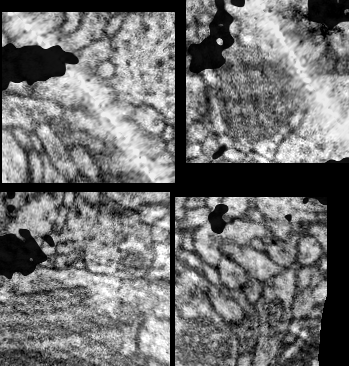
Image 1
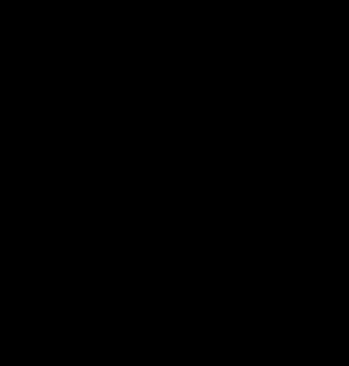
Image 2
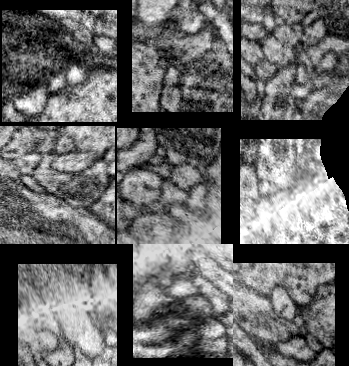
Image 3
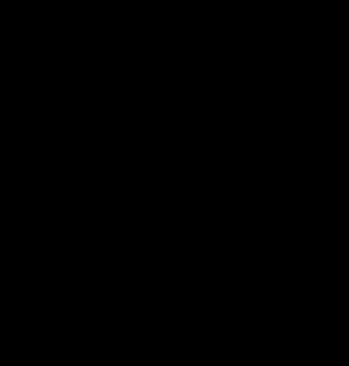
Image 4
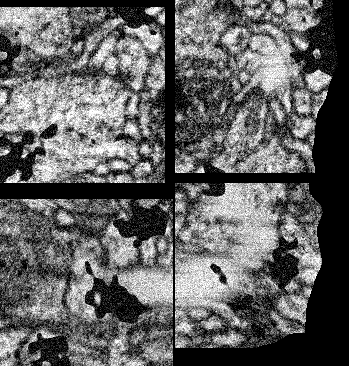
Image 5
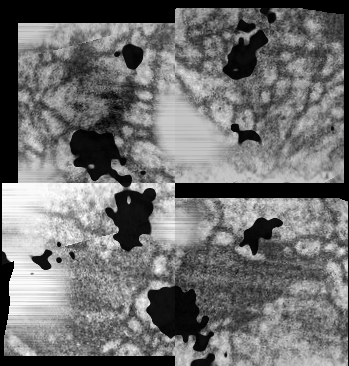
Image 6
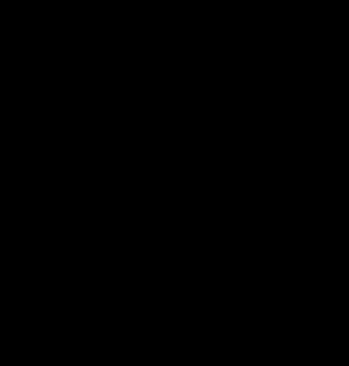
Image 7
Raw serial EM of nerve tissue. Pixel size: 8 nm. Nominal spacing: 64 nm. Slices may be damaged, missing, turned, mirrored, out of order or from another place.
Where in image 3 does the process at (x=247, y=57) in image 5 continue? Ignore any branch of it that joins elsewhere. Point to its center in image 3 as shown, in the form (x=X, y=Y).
(x=265, y=70)

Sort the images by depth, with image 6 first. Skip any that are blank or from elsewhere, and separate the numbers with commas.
6, 1, 3, 5

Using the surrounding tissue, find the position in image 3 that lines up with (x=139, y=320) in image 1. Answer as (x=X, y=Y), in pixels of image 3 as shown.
(x=90, y=274)

